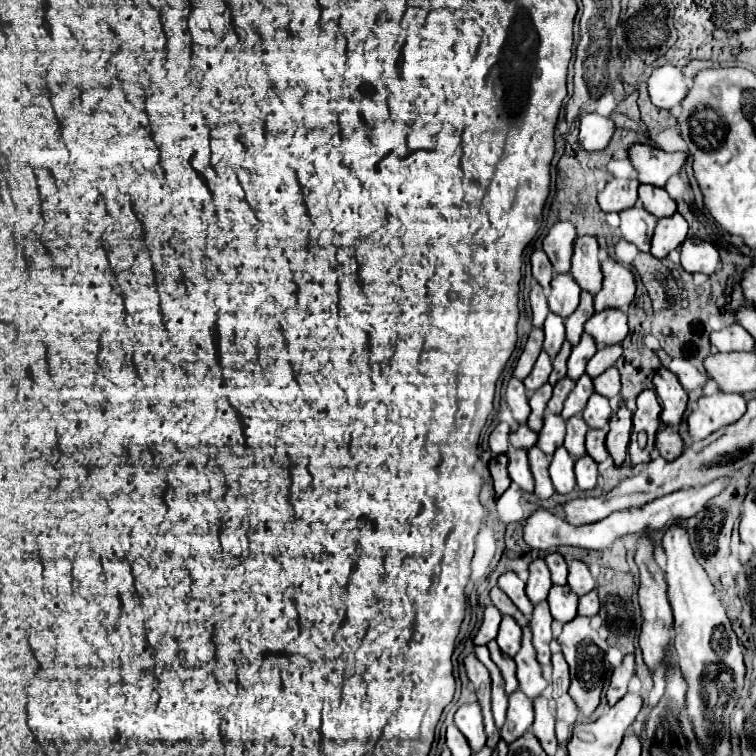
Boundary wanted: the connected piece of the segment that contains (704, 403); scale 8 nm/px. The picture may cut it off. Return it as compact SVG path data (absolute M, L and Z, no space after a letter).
M719 392L699 398L697 410L691 412L687 424L693 440L701 440L721 428L739 420L747 409L747 403L740 394Z

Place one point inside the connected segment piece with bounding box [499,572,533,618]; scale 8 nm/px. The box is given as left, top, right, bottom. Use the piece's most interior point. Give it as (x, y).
(510, 583)

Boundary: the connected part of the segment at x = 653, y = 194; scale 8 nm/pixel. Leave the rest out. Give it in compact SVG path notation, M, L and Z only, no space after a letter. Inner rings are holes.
M641 184L639 186L639 198L643 202L643 208L647 212L655 214L657 218L665 218L665 216L671 216L677 212L675 200L663 188Z

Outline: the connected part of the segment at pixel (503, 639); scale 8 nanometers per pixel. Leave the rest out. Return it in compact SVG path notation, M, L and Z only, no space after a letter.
M503 616L501 628L497 634L497 644L509 656L515 656L519 652L519 648L521 648L521 626L515 622L515 618Z

